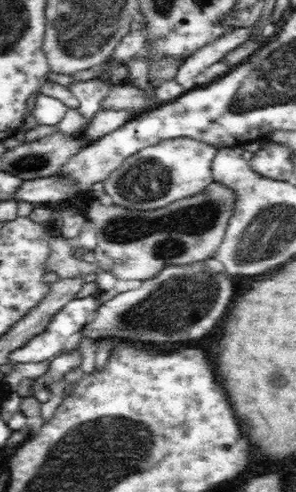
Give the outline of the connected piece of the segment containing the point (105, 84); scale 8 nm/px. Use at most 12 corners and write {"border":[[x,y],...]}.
{"border":[[108,77],[72,83],[69,90],[90,118],[114,85]]}

